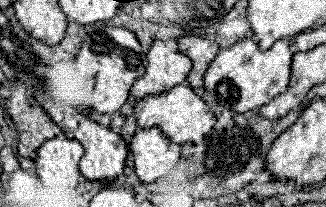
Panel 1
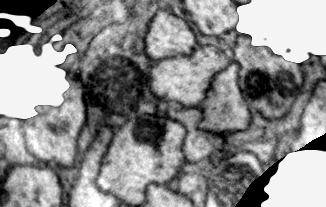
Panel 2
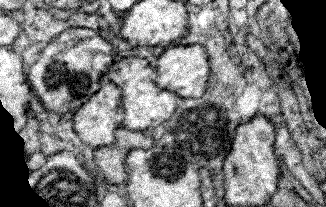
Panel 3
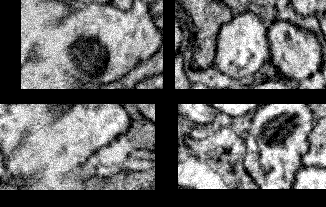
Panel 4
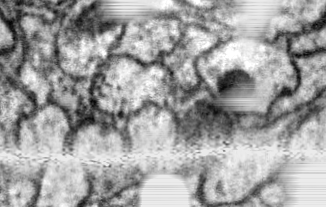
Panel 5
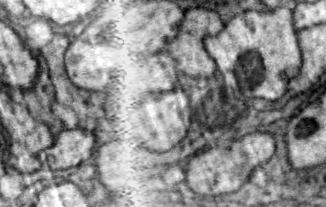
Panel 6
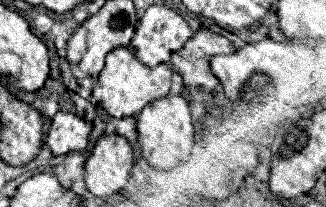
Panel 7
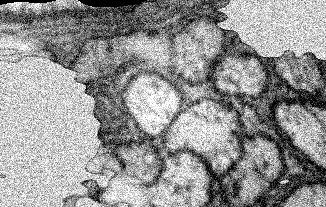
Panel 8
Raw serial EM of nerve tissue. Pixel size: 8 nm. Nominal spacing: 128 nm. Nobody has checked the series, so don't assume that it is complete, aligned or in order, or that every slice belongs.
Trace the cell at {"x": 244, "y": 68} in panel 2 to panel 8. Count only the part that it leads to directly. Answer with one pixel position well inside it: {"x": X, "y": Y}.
{"x": 243, "y": 186}

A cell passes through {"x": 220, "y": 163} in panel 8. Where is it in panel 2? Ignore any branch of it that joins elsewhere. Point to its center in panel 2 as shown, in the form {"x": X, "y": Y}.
{"x": 184, "y": 77}

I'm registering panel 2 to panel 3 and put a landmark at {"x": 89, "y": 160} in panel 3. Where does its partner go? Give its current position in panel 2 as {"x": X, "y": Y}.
{"x": 217, "y": 152}

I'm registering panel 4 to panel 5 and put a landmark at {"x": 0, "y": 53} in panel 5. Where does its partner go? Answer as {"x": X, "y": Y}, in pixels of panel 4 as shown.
{"x": 194, "y": 175}

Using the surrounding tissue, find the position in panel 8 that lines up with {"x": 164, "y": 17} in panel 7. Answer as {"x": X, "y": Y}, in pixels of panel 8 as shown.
{"x": 183, "y": 203}

